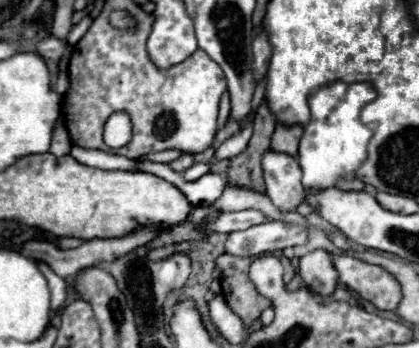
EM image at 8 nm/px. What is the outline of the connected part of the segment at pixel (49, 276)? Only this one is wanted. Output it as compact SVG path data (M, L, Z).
M38 263L38 269L44 273L44 277L48 281L48 287L52 293L52 309L60 311L64 305L64 299L66 299L66 279L56 275L46 263Z

